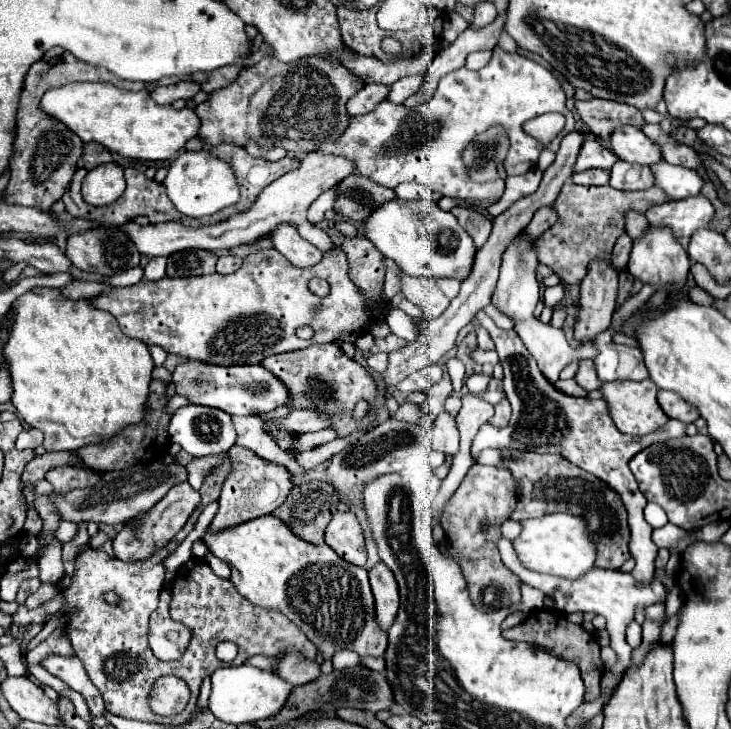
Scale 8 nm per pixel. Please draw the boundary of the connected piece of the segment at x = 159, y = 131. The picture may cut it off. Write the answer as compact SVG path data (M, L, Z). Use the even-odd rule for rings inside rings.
M66 83L50 89L40 101L40 111L64 123L84 143L96 141L122 157L144 161L172 159L200 131L200 119L192 109L162 107L152 101L146 89L122 91L112 83Z

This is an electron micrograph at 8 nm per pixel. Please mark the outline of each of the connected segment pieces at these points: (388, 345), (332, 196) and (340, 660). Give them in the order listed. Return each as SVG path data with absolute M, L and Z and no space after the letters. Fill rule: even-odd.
M390 333L384 339L376 339L376 345L374 345L374 351L372 353L390 353L390 351L400 349L404 345L406 345L404 339L400 339L400 337L396 337L396 335Z
M330 187L326 193L322 193L322 195L312 203L312 213L314 213L314 215L312 215L312 223L322 221L324 213L334 207L336 197L338 197L338 187Z
M338 651L334 657L332 657L332 663L334 663L334 669L348 669L348 667L354 667L360 663L360 657L352 651Z

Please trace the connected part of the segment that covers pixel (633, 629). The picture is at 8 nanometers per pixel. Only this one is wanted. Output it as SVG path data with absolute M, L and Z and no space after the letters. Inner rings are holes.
M632 621L632 623L626 627L626 641L628 641L628 645L630 645L632 649L636 649L636 647L642 643L642 627L640 627L636 621Z

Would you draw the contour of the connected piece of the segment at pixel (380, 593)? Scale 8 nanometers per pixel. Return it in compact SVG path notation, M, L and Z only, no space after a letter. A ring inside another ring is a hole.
M378 563L374 569L370 569L370 587L376 603L376 623L382 631L388 631L396 619L400 597L396 579L384 563Z

